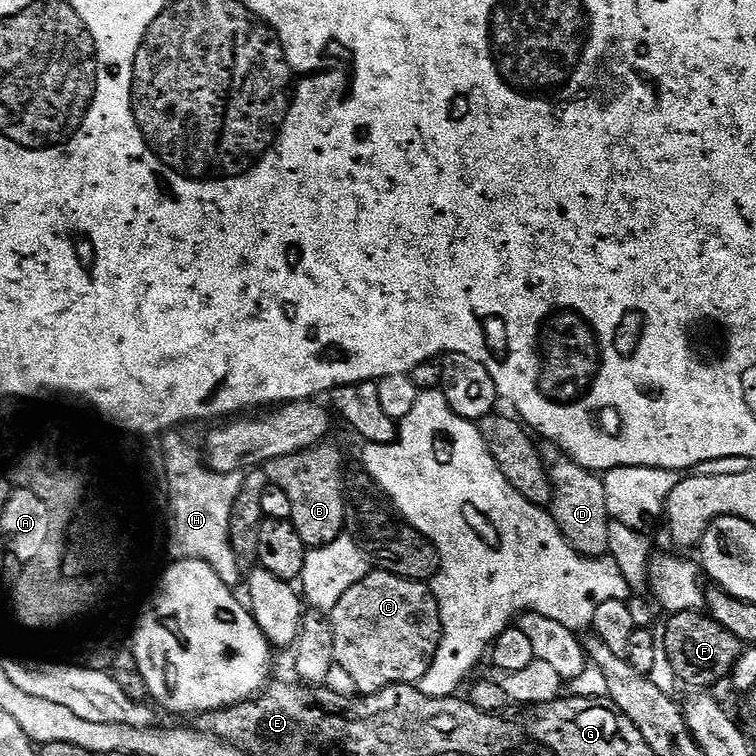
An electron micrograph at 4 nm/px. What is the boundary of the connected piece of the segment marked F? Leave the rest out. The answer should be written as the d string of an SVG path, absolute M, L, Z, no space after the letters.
M703 611L695 612L673 612L667 617L664 624L664 640L662 636L662 656L668 659L668 664L672 667L672 672L684 684L689 684L692 690L712 690L719 680L727 681L732 675L734 666L738 662L742 645L730 630L722 630L718 622L714 622L711 616Z

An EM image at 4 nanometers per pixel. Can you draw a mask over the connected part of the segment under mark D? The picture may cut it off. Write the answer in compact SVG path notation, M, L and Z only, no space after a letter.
M545 443L540 448L540 456L548 470L548 482L552 485L550 515L558 530L575 552L583 556L599 558L608 551L608 525L610 517L606 506L606 490L603 479L591 468L583 468L560 451L555 444Z

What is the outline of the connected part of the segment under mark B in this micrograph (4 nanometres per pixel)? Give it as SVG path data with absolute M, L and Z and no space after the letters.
M321 442L315 448L304 448L301 452L269 460L262 470L270 484L286 490L286 495L290 497L292 525L308 549L326 546L342 535L346 528L344 456L332 442Z

